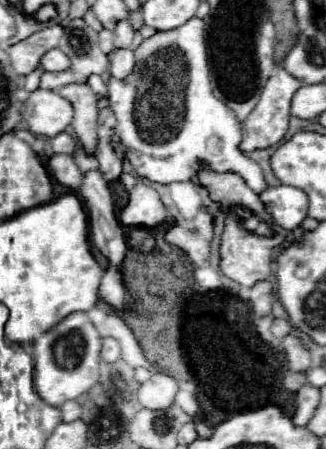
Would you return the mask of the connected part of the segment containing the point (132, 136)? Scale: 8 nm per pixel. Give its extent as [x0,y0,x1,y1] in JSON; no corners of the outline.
[107,18,267,194]

